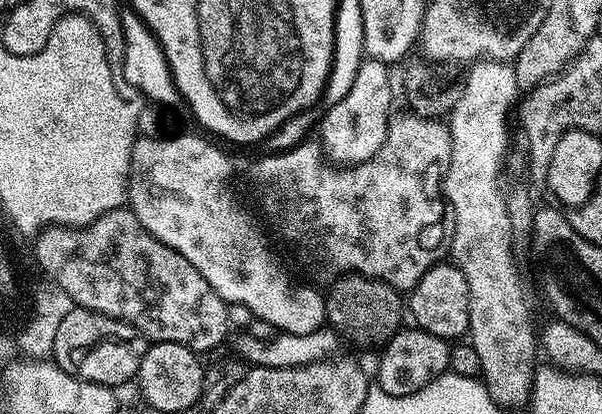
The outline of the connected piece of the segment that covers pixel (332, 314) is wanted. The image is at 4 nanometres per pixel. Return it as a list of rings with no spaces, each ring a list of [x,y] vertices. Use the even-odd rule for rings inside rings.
[[[346,274],[338,278],[325,295],[326,324],[340,338],[355,345],[383,345],[402,326],[405,317],[405,301],[400,290],[386,281],[361,274]]]

